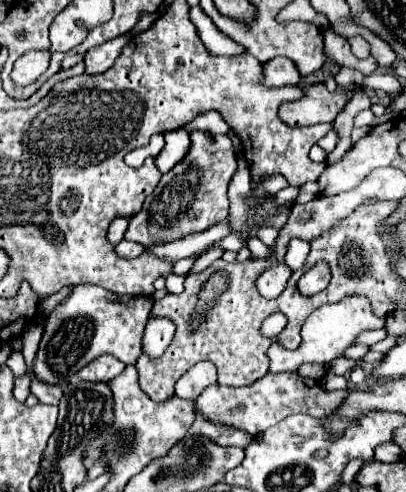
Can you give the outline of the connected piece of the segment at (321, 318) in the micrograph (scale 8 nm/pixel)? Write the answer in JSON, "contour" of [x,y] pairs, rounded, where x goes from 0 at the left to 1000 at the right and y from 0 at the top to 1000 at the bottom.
{"contour":[[[867,602],[847,606],[847,614],[808,618],[773,630],[744,663],[744,699],[734,711],[660,711],[665,728],[665,756],[734,756],[744,740],[803,740],[823,728],[837,728],[842,715],[867,703],[872,687],[892,671],[926,671],[946,663],[946,646],[926,646],[906,622],[906,606]]]}

